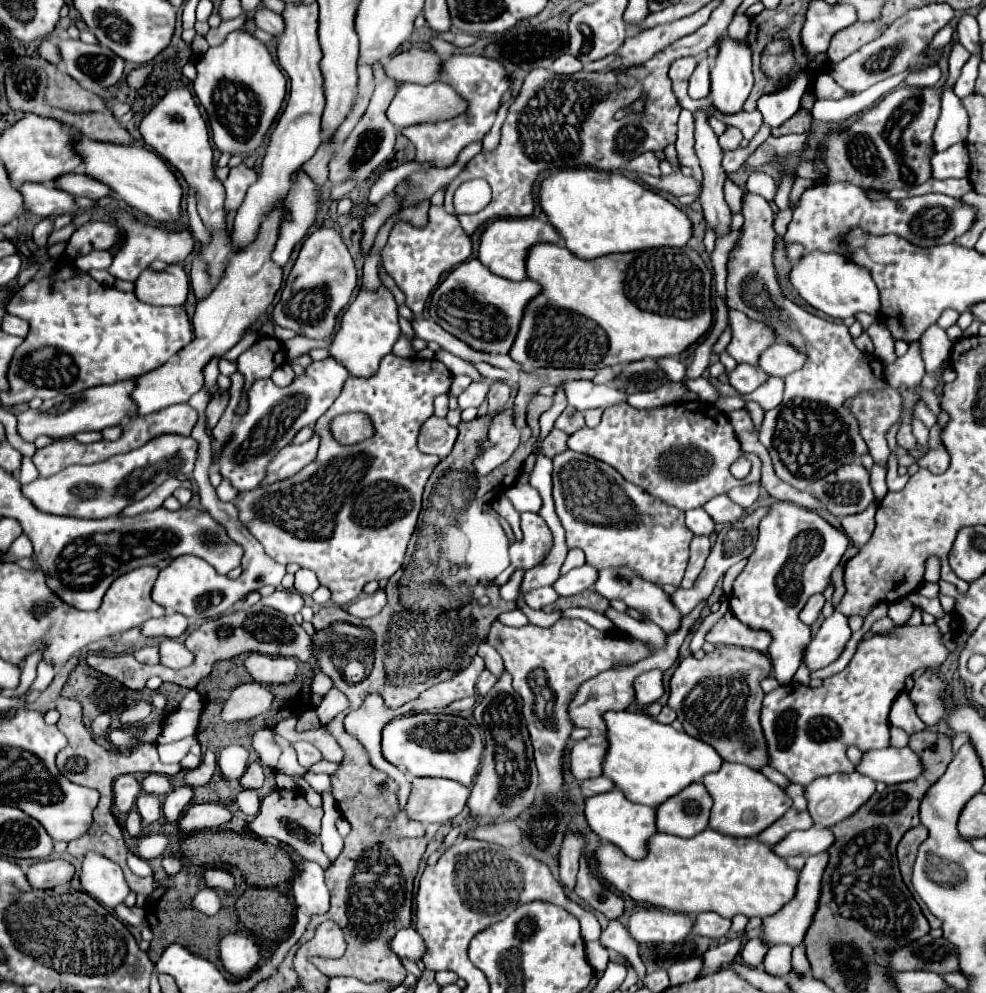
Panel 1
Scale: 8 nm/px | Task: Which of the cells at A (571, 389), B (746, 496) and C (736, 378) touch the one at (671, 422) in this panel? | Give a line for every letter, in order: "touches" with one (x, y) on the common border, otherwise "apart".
A: touches (614, 404)
B: touches (742, 484)
C: apart

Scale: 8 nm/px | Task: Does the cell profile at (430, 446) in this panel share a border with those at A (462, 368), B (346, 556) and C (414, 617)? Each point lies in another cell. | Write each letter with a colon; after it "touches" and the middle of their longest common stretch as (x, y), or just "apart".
A: apart
B: touches (417, 441)
C: touches (453, 444)

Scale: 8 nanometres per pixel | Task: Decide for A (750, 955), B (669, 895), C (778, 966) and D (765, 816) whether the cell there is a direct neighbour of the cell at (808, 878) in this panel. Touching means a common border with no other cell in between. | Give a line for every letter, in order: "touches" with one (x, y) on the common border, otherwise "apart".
A: touches (764, 942)
B: touches (788, 901)
C: touches (782, 943)
D: apart

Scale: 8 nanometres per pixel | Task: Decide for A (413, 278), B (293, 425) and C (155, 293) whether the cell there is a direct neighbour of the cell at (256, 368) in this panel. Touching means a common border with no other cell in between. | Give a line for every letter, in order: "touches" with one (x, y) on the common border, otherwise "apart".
A: apart
B: touches (247, 393)
C: apart

